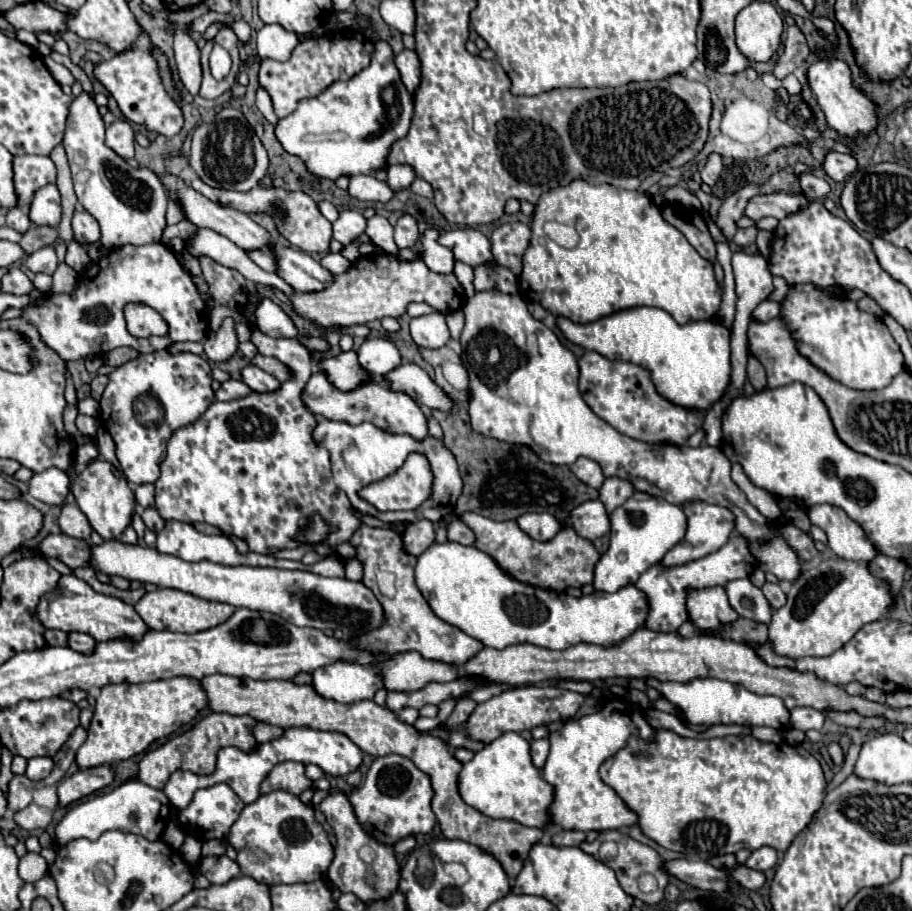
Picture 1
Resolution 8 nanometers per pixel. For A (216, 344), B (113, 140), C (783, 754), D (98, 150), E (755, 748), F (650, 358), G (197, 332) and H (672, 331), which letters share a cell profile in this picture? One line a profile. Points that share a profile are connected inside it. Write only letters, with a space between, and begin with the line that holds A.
A
B
C E
D
F H
G

